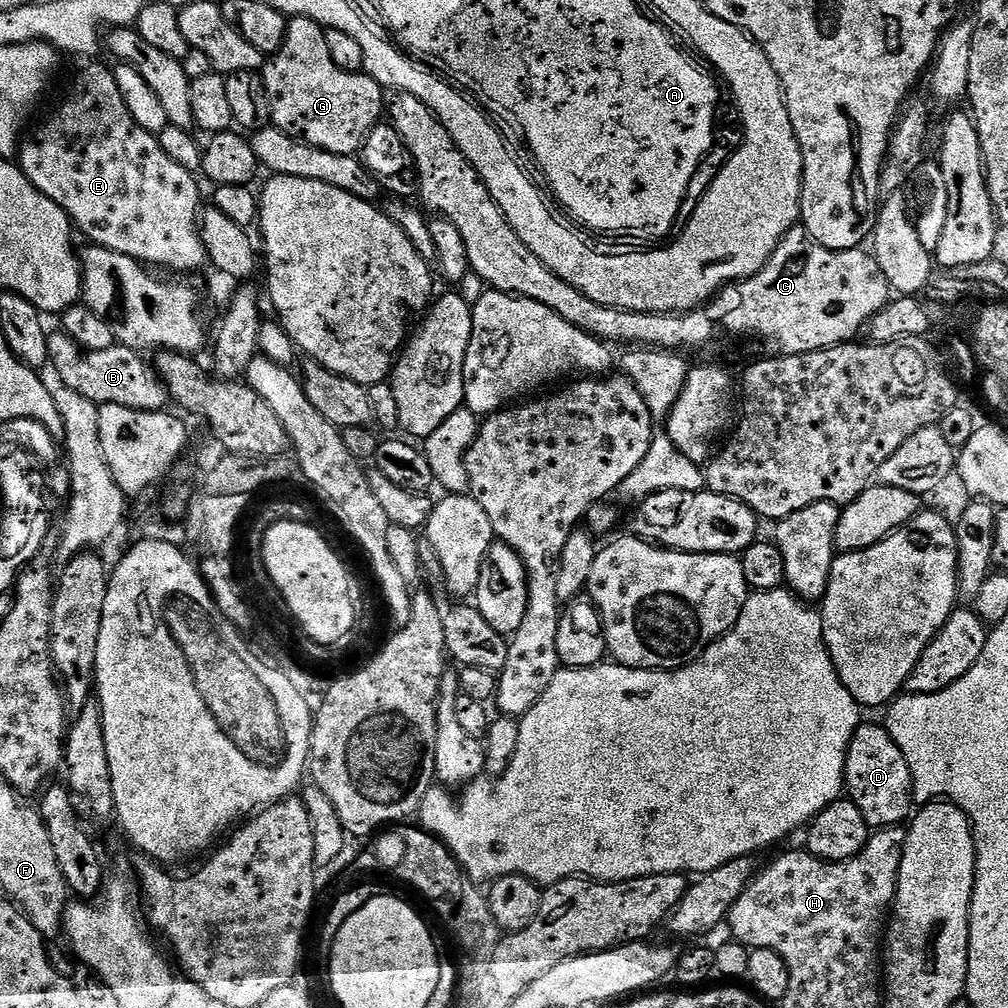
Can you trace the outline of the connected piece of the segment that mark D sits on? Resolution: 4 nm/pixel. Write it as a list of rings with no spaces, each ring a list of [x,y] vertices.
[[[861,723],[848,745],[848,762],[844,765],[846,796],[862,810],[870,826],[900,824],[914,812],[911,768],[904,751],[892,740],[883,723]]]

